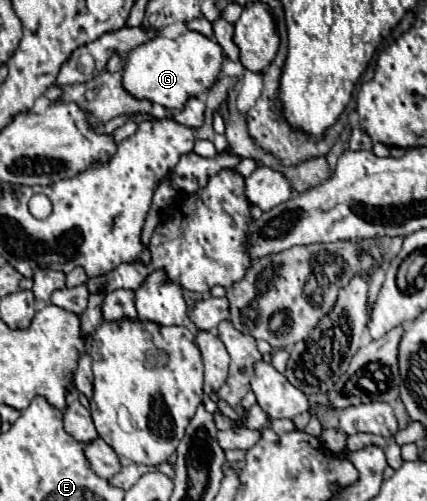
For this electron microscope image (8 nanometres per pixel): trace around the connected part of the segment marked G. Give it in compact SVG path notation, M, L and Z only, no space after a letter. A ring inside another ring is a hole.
M185 31L175 39L155 37L133 49L123 65L123 87L139 99L149 99L165 109L181 111L191 97L201 97L219 77L223 65L223 49L219 43L197 31Z

